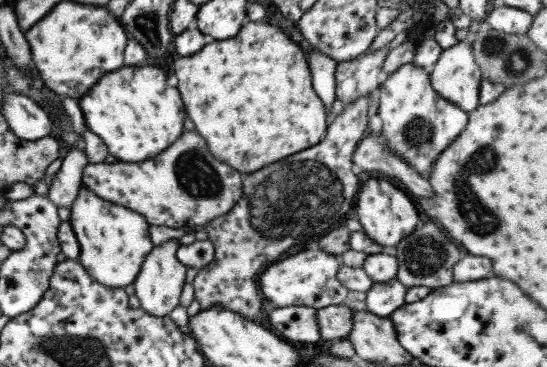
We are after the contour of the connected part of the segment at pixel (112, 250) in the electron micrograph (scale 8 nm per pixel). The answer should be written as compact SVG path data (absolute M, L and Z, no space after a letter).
M81 182L69 207L68 222L79 244L77 261L97 283L108 288L121 288L132 283L144 257L151 251L148 223L126 207L97 197Z

